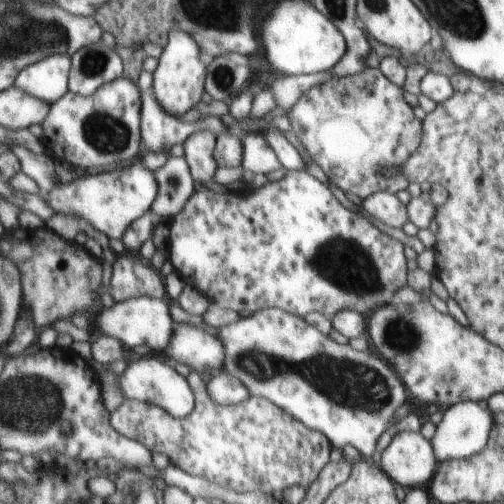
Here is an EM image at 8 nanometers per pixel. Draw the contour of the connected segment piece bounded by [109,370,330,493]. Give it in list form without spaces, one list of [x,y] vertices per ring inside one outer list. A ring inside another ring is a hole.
[[[190,370],[185,380],[194,396],[192,411],[187,416],[177,418],[163,410],[162,407],[127,399],[111,411],[110,425],[119,434],[146,446],[151,453],[165,454],[169,464],[183,470],[185,474],[205,478],[209,482],[226,486],[234,492],[262,491],[272,493],[277,490],[282,491],[290,486],[301,486],[306,489],[317,478],[319,468],[325,466],[327,456],[329,456],[330,442],[327,442],[327,438],[321,432],[309,430],[301,422],[297,422],[295,418],[287,414],[287,411],[281,410],[273,402],[268,403],[265,399],[250,398],[236,404],[215,404],[207,396],[206,384],[198,372]]]

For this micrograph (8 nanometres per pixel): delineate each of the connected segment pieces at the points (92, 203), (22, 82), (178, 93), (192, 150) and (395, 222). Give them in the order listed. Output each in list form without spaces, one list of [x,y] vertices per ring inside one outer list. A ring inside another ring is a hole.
[[[141,161],[116,170],[99,174],[83,175],[68,183],[53,186],[43,200],[47,202],[51,214],[63,214],[84,220],[95,230],[105,234],[108,240],[121,241],[123,232],[150,210],[150,204],[157,196],[157,182],[153,171],[145,168]]]
[[[53,54],[22,68],[13,86],[47,106],[65,96],[70,60],[68,54]]]
[[[171,30],[170,37],[162,47],[157,66],[152,72],[151,84],[153,98],[157,100],[155,104],[159,104],[167,116],[178,119],[200,101],[204,92],[206,66],[199,62],[199,56],[201,48],[195,44],[195,40],[189,34],[180,30]]]
[[[208,130],[193,132],[182,142],[184,159],[191,178],[199,184],[213,181],[215,176],[215,159],[213,157],[216,135]]]
[[[389,191],[370,194],[361,200],[360,206],[367,215],[393,228],[401,228],[408,221],[405,205]]]

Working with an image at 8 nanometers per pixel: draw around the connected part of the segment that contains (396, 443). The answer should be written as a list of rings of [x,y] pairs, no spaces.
[[[396,431],[387,446],[380,450],[379,466],[387,478],[401,488],[419,488],[435,473],[435,456],[431,444],[417,432]]]

